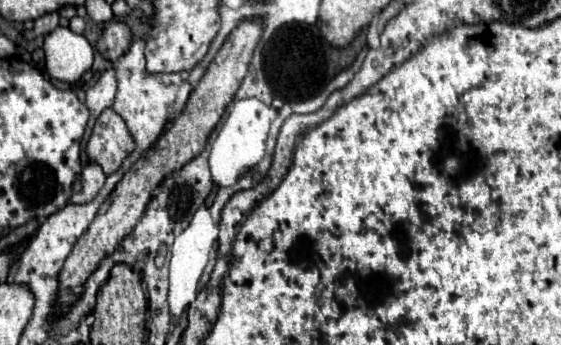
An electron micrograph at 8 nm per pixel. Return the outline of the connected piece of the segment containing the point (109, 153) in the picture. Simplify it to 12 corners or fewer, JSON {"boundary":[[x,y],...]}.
{"boundary":[[104,109],[86,155],[106,175],[136,143],[114,109]]}

